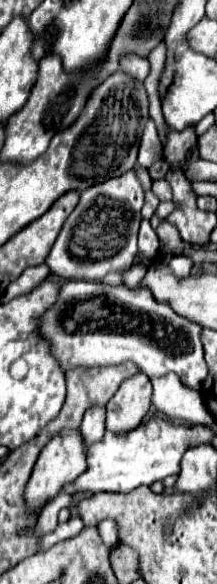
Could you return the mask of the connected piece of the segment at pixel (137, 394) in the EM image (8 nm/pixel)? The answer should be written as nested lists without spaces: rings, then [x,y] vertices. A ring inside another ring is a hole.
[[[137,373],[123,381],[119,391],[107,403],[107,431],[125,435],[137,429],[151,407],[151,381],[145,373]]]

